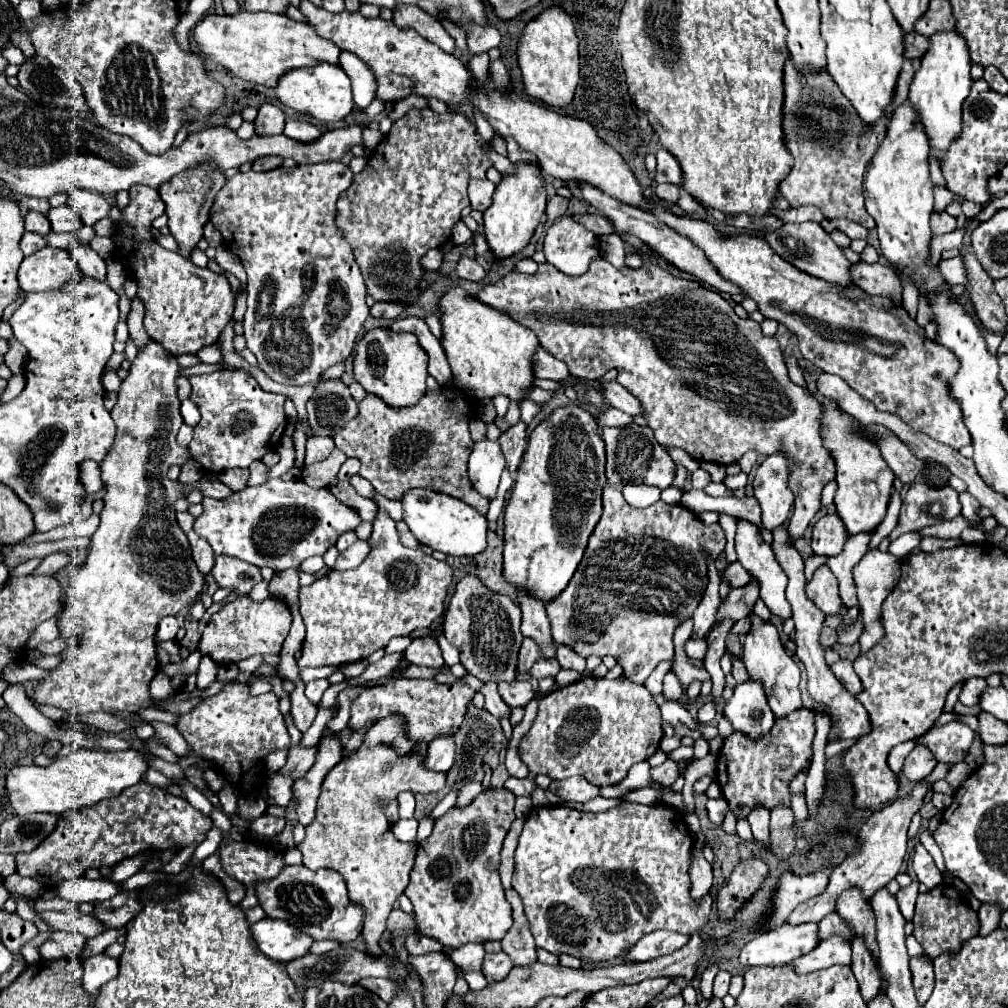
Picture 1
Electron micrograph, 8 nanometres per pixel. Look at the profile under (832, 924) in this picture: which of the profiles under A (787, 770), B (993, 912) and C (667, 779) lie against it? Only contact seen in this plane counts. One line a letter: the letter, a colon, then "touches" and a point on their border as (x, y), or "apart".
A: apart
B: apart
C: apart

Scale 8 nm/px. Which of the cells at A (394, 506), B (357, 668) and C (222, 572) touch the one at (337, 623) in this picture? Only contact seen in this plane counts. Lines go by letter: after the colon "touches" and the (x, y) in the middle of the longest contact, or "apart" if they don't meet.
A: touches (387, 513)
B: touches (352, 661)
C: apart

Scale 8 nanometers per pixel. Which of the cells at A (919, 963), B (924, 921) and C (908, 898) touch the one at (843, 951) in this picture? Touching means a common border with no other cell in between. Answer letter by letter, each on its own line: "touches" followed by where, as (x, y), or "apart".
A: apart
B: apart
C: apart

